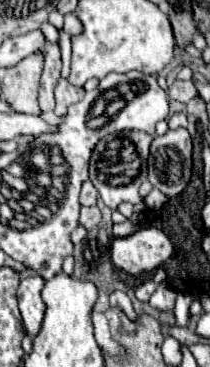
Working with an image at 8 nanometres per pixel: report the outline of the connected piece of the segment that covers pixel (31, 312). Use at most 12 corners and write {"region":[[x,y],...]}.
{"region":[[39,275],[21,279],[17,299],[23,325],[37,335],[45,315]]}

